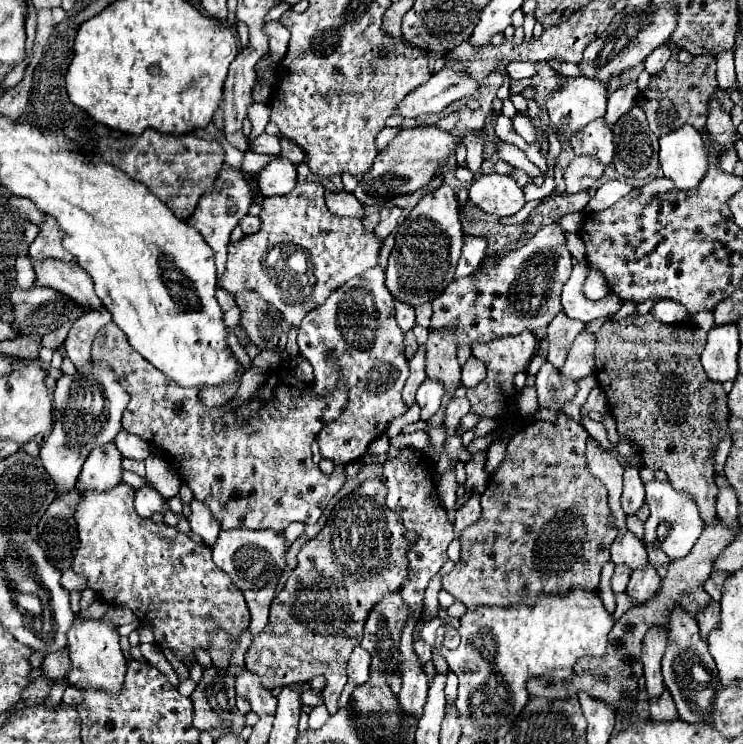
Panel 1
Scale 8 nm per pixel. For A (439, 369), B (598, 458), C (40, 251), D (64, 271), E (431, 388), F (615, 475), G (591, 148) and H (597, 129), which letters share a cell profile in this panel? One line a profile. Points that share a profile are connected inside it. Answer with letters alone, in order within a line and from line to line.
A
B F
C
D
E
G H

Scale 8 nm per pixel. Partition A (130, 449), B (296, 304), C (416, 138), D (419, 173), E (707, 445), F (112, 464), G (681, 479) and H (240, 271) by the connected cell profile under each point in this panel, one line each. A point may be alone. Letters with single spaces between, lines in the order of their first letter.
A
B H
C D
E G
F

